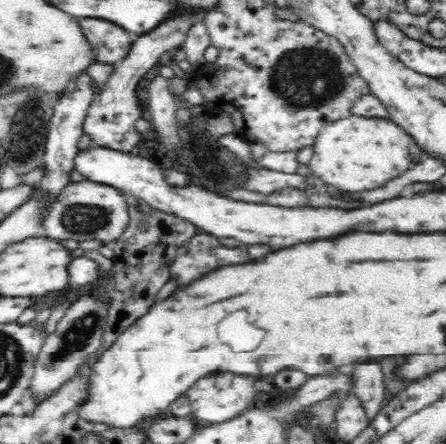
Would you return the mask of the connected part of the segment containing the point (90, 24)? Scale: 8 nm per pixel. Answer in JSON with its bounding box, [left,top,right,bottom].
[78,17,135,65]

